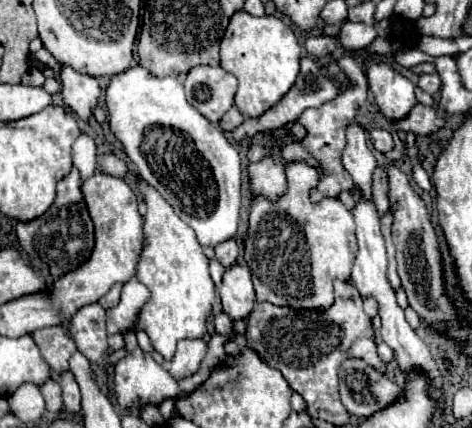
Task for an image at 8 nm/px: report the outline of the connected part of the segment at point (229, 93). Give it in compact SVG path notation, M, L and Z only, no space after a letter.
M198 65L186 75L188 101L212 123L218 125L222 115L234 105L236 77L220 65Z

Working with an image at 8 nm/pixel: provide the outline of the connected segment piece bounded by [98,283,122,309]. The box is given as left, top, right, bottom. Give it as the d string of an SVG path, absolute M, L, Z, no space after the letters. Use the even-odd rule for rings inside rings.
M116 283L104 297L98 299L98 303L100 303L104 309L110 309L110 307L118 305L118 301L120 301L120 291L122 291L122 283Z

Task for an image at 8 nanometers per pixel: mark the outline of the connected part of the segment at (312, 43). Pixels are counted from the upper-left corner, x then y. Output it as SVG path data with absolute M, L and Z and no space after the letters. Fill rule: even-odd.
M316 35L316 37L308 37L306 43L304 43L308 55L312 57L326 57L330 55L336 47L334 47L334 39L332 37L322 37L322 35Z

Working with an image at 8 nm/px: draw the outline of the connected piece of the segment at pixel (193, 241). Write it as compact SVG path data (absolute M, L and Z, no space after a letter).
M136 177L136 187L146 203L146 217L144 217L146 243L140 253L136 277L140 283L144 283L150 289L152 299L142 307L134 331L144 329L152 341L152 347L164 359L170 359L180 339L204 335L216 291L208 273L208 257L202 253L194 229L190 229L174 213L174 209L166 203L166 199L154 187L150 187L142 177Z

